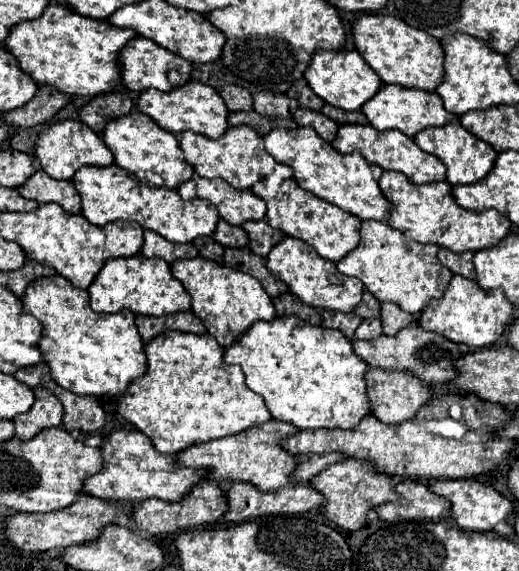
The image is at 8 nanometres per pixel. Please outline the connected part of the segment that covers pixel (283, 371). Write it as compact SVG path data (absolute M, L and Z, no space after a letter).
M276 317L272 321L256 321L246 335L240 337L232 347L224 351L224 361L230 365L240 365L246 375L246 385L264 397L266 407L272 417L278 421L286 421L296 425L298 429L352 429L360 419L370 415L370 399L366 395L366 371L368 363L364 363L352 349L352 339L348 339L342 331L316 327L304 323L298 317Z

